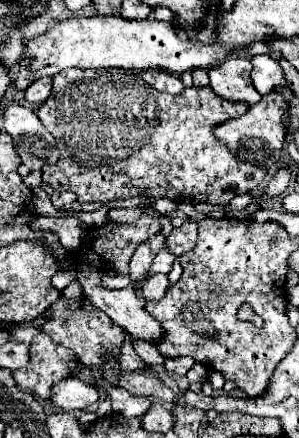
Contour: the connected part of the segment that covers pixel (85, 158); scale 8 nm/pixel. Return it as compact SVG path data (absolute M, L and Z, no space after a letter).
M67 69L53 75L49 99L37 109L41 123L53 133L61 159L57 165L43 167L43 183L55 191L73 191L77 201L129 199L137 189L147 189L153 197L175 201L227 205L233 197L255 191L265 179L263 167L239 161L229 147L213 135L213 125L241 117L249 109L243 101L225 101L211 87L187 87L179 95L151 89L137 71L123 69Z

